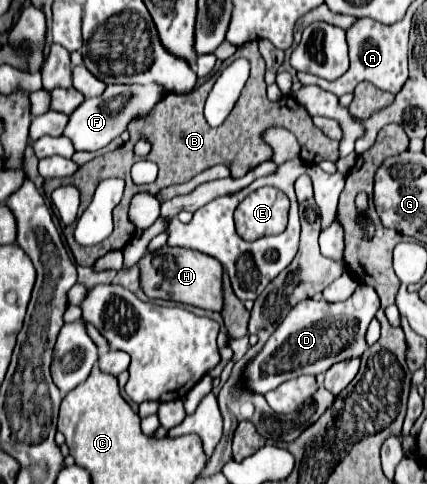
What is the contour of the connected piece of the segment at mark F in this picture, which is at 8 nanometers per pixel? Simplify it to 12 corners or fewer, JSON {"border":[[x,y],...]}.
{"border":[[161,84],[107,86],[69,116],[63,136],[99,150],[147,116]]}

